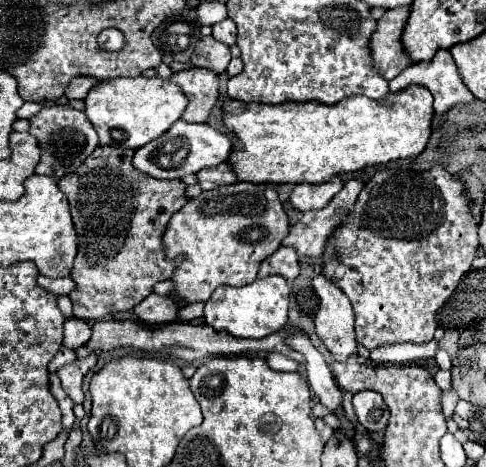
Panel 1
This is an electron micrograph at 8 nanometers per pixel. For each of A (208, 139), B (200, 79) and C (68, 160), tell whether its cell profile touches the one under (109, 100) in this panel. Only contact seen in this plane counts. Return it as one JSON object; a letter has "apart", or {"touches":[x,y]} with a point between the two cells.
{"A":{"touches":[159,136]},"B":{"touches":[182,94]},"C":{"touches":[92,126]}}

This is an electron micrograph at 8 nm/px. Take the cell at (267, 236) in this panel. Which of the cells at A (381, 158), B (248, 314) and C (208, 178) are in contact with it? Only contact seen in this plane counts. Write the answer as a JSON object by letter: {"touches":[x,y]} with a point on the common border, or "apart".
{"A":{"touches":[253,182]},"B":{"touches":[231,285]},"C":{"touches":[219,186]}}

